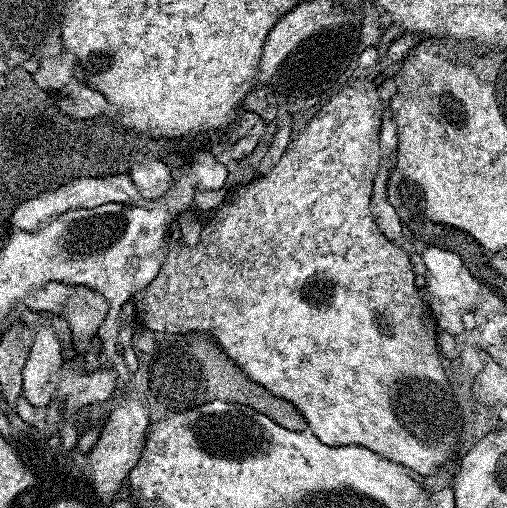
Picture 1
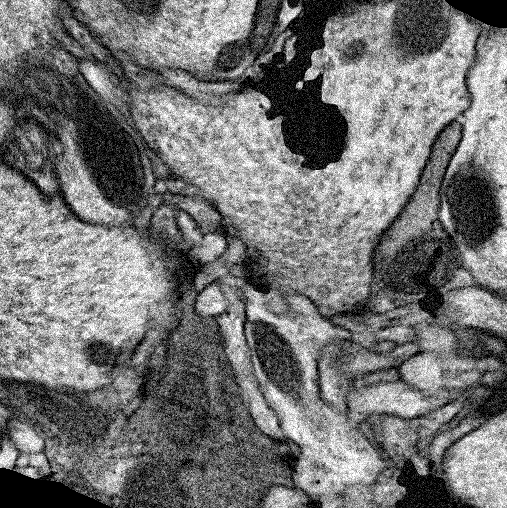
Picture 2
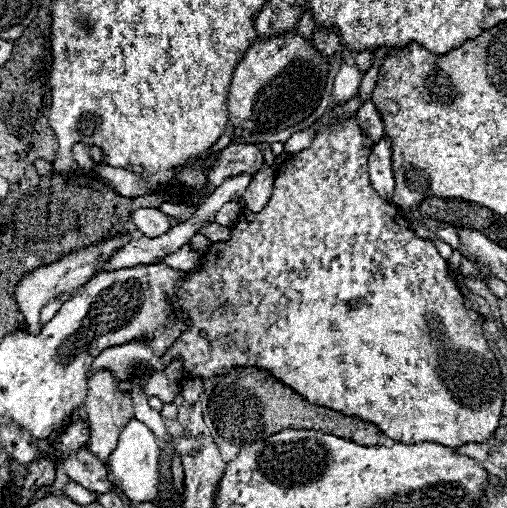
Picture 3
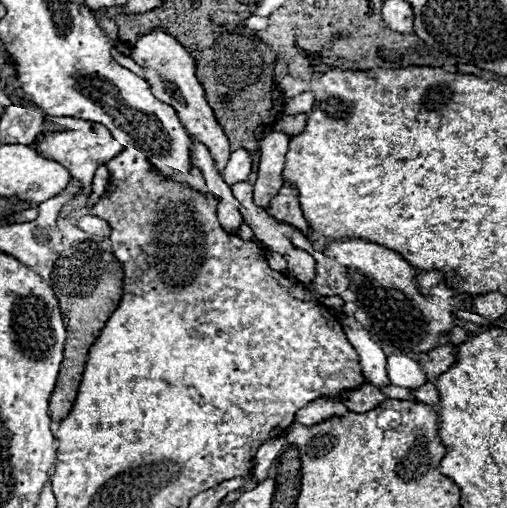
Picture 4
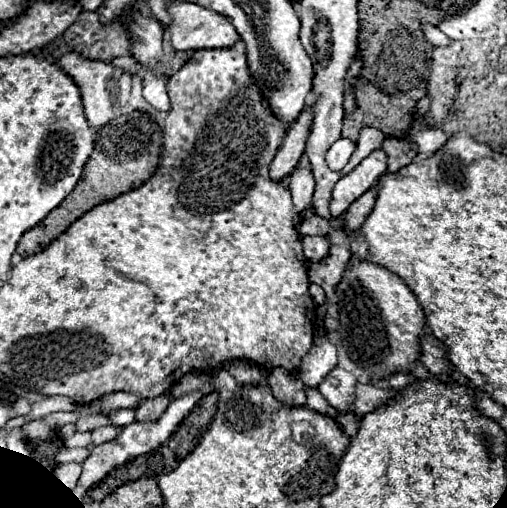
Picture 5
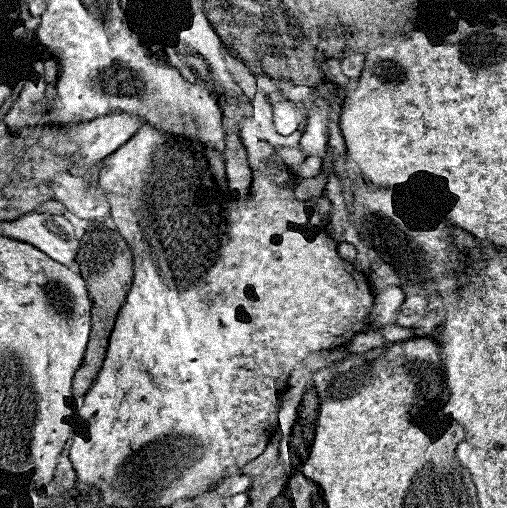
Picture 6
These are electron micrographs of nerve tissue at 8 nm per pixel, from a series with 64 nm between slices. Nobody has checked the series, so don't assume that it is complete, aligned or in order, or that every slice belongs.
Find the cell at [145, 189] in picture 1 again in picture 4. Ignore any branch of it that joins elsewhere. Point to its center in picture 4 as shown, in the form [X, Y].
[238, 169]

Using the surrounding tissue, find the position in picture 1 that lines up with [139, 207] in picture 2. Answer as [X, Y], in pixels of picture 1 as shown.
[266, 97]

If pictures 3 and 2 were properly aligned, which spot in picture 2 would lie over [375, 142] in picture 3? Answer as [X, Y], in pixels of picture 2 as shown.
[180, 91]

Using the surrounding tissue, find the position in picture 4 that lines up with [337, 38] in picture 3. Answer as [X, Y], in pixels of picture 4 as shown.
[456, 364]

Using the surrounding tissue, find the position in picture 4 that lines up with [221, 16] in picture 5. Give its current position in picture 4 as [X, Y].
[74, 117]

